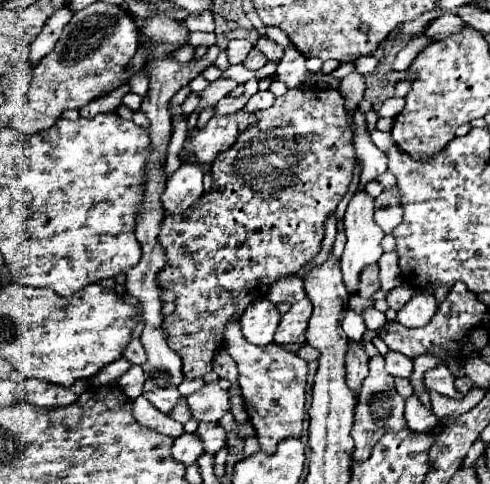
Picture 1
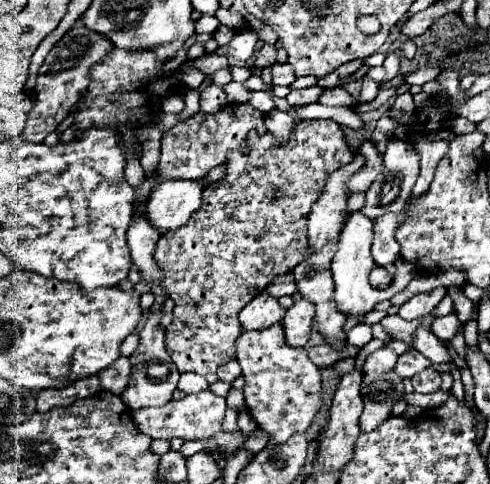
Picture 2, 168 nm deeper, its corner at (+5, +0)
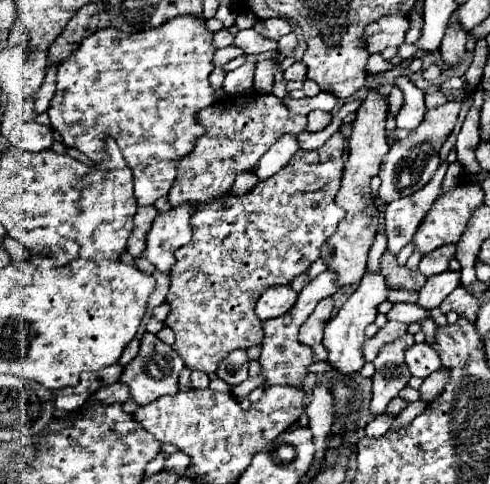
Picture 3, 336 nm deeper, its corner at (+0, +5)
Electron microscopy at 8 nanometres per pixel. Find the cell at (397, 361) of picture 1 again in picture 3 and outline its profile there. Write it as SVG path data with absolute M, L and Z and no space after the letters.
M415 343L405 353L405 363L413 377L429 377L435 369L441 367L441 357L435 349L431 349L427 343Z

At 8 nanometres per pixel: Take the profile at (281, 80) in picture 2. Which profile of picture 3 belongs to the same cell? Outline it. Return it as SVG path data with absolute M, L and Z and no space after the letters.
M301 61L293 63L289 69L285 69L285 79L293 79L293 81L303 81L305 79L305 65Z

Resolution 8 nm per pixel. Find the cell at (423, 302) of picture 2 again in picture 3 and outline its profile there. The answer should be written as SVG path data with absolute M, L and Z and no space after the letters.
M443 271L439 275L427 277L427 283L419 289L417 305L423 309L435 309L441 301L459 285L459 273Z

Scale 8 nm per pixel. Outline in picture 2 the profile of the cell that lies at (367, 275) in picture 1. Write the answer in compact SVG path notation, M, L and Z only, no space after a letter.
M376 266L370 272L370 282L372 282L374 288L388 288L392 284L392 280L394 280L394 276L388 274L388 270L382 268L382 266Z

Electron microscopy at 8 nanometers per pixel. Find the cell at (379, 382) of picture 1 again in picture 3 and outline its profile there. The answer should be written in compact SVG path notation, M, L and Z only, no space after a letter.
M405 333L397 341L385 345L381 353L375 359L375 373L371 377L373 381L373 395L369 403L369 411L373 415L379 415L387 409L389 401L399 395L401 389L407 387L407 381L411 379L411 373L403 361L405 351L413 345L413 335Z

